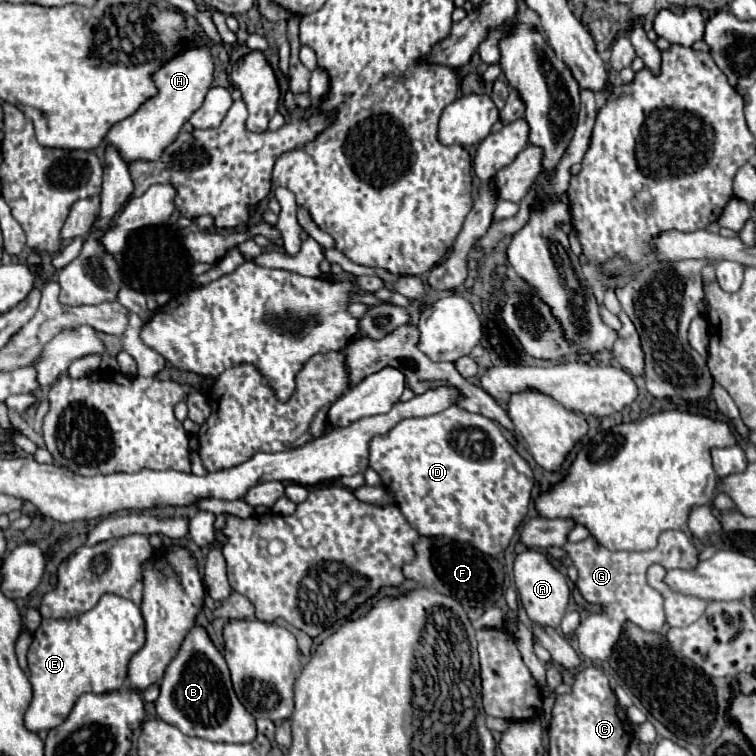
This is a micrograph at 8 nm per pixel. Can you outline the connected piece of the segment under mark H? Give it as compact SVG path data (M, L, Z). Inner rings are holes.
M197 38L193 46L183 50L159 72L155 72L153 80L159 88L159 94L141 104L141 108L133 116L111 126L105 138L107 144L113 144L113 148L117 148L119 156L127 164L131 164L133 160L159 160L165 148L179 136L183 124L191 118L191 114L201 108L203 98L213 82L213 60L209 48Z

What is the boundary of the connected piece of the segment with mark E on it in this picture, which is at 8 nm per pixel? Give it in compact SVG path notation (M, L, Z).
M115 594L101 596L101 600L97 602L95 608L91 608L89 612L85 612L77 618L43 620L41 626L37 628L33 642L29 646L29 652L27 652L27 662L29 662L29 670L31 670L29 680L33 686L33 700L31 700L29 710L25 714L25 726L33 732L57 728L69 716L73 704L77 702L77 698L81 694L85 694L85 692L103 694L103 692L123 688L125 680L127 680L129 660L135 652L139 652L143 648L143 644L145 644L145 622L143 622L139 606L133 604L131 600L125 600L125 598L115 596Z

